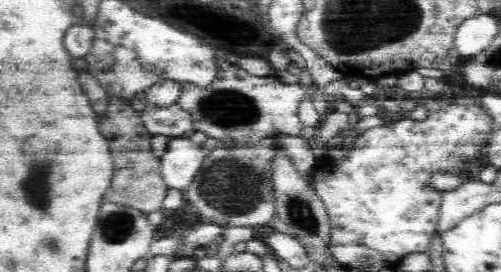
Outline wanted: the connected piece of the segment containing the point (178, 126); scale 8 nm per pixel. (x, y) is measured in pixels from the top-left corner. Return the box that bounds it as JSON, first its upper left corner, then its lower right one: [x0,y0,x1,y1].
[141,103,192,138]

